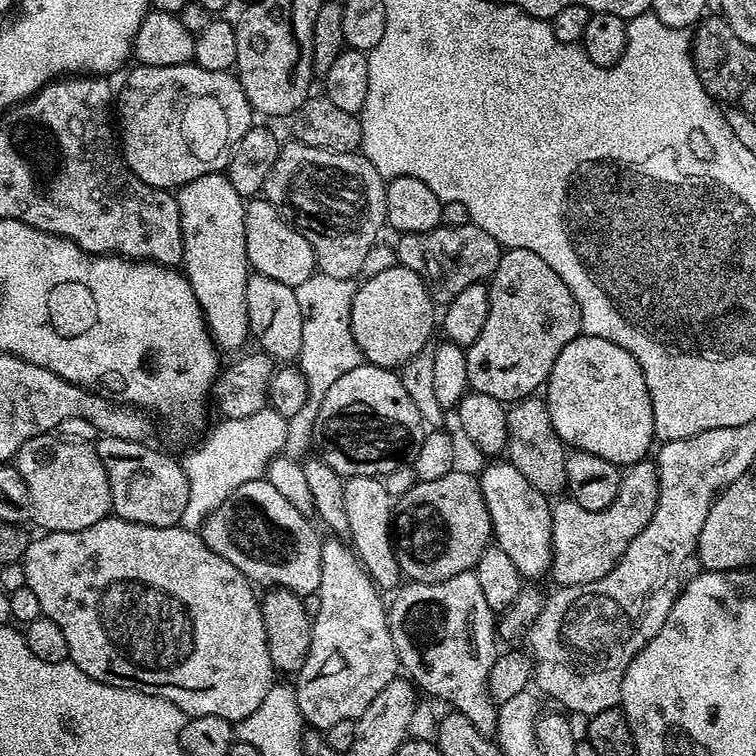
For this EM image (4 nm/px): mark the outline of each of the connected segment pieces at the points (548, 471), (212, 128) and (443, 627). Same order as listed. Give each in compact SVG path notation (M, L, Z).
M539 395L525 396L507 409L508 446L506 460L534 486L534 490L545 494L563 493L568 479L566 478L566 445L560 440L550 422L548 405Z
M194 62L191 64L183 64L182 66L144 66L135 65L133 71L127 76L126 82L120 92L116 102L116 116L118 119L118 136L120 139L121 155L127 162L128 168L132 173L137 174L142 182L147 185L154 186L158 189L167 188L169 190L177 190L184 184L193 182L202 175L210 175L212 173L223 173L228 167L228 158L232 154L232 149L242 138L242 134L246 134L248 128L253 127L254 111L250 102L247 101L246 94L240 81L232 72L219 72L218 70L202 70L202 66L198 66Z
M475 571L454 574L454 578L446 578L433 584L408 582L396 594L392 604L390 600L387 605L388 625L403 675L413 681L421 693L429 692L430 695L452 704L448 706L470 718L474 730L478 730L483 736L495 737L498 706L488 693L488 679L490 666L494 666L498 655L498 620L492 608L486 606L486 597L482 595L482 585L479 584Z

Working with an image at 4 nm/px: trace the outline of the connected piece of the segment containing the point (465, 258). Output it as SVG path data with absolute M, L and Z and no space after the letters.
M471 222L462 226L435 228L432 232L406 232L394 244L399 267L412 268L430 286L433 297L447 302L462 294L466 286L487 281L498 266L502 249L500 243L486 230Z

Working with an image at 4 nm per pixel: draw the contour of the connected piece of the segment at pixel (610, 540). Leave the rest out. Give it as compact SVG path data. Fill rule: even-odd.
M645 458L631 465L621 475L618 496L606 510L582 510L578 502L570 498L560 498L551 505L552 509L552 567L553 576L560 586L594 582L606 574L626 554L626 546L642 534L646 522L654 514L658 502L658 474L655 463Z

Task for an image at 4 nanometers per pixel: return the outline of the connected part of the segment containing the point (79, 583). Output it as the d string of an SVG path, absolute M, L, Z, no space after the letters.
M109 515L107 520L94 522L94 526L86 526L86 530L74 530L73 532L44 532L40 537L33 539L22 559L26 584L38 598L42 605L41 616L50 618L62 629L62 635L66 637L68 647L68 660L82 670L82 674L90 674L103 684L109 684L115 688L129 688L145 692L151 696L166 698L166 702L174 702L184 711L185 717L217 716L233 722L245 720L254 710L258 710L262 698L270 694L278 672L272 667L270 650L268 649L266 626L263 624L263 610L258 592L243 574L226 558L214 554L210 546L206 546L203 535L199 531L175 528L159 528L158 526L146 526L138 522L126 522L119 516Z

